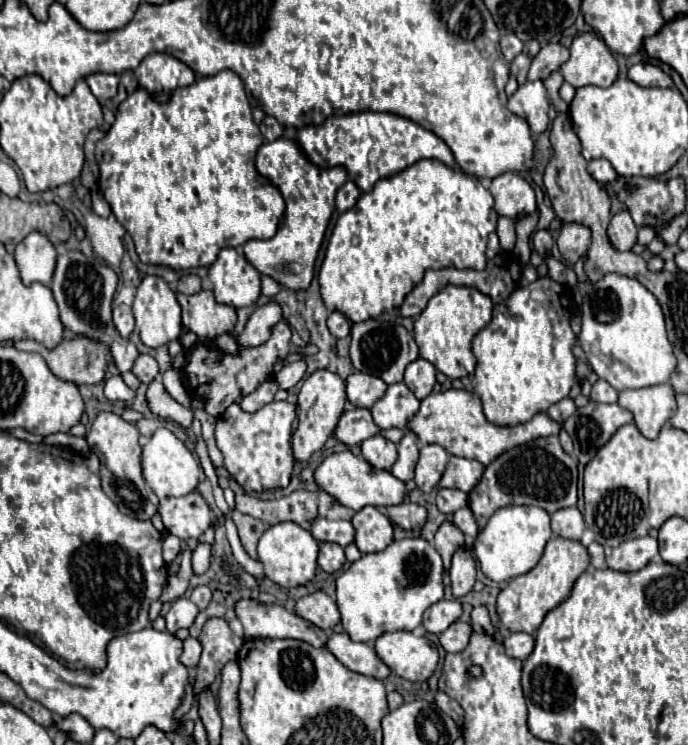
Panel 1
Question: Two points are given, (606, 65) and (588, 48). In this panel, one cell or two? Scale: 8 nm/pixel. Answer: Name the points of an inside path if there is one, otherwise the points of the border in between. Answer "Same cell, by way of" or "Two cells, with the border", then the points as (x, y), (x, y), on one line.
Same cell, by way of (603, 50)

